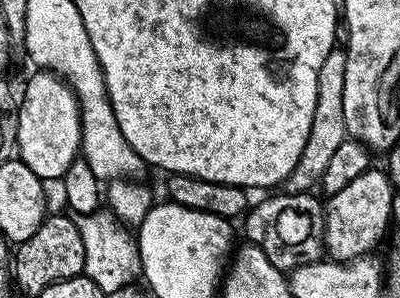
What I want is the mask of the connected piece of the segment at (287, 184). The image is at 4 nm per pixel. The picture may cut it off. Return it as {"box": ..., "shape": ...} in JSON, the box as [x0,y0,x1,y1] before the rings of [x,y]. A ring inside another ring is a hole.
{"box":[282,48,348,194],"shape":[[[333,48],[322,60],[322,68],[318,68],[318,100],[314,104],[314,124],[310,124],[310,136],[306,140],[306,148],[302,148],[302,156],[298,156],[298,164],[294,164],[294,172],[282,184],[283,193],[307,194],[315,191],[322,180],[322,172],[332,159],[334,151],[348,137],[346,116],[342,112],[342,96],[346,89],[346,56],[343,49]]]}

